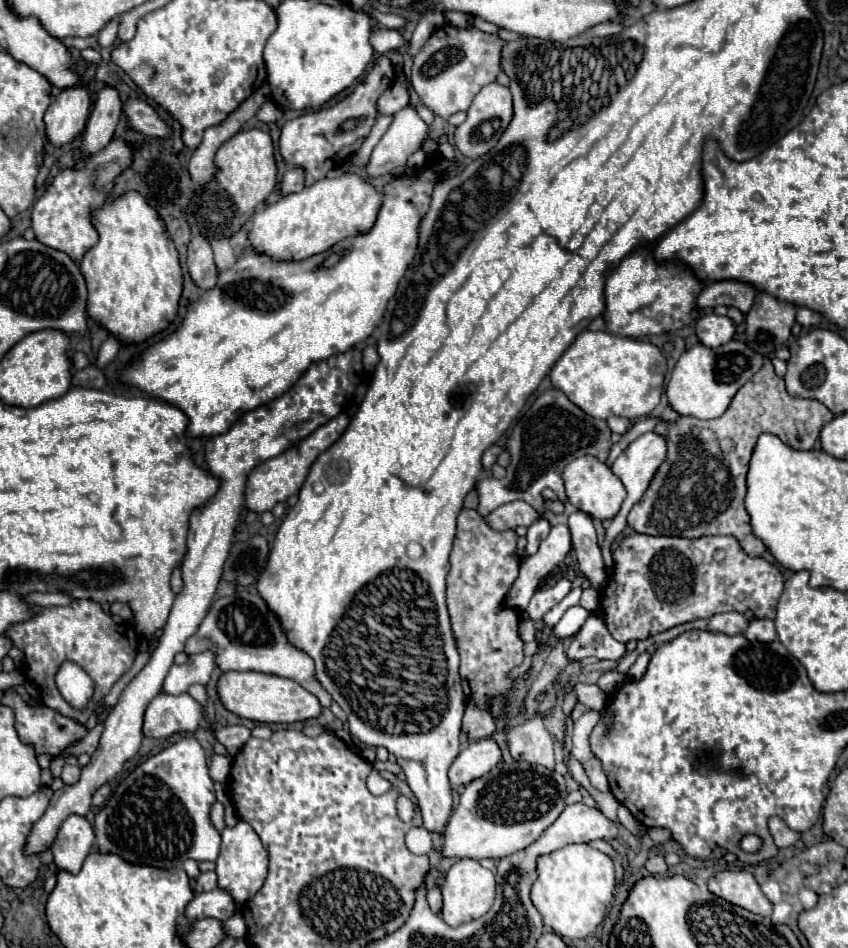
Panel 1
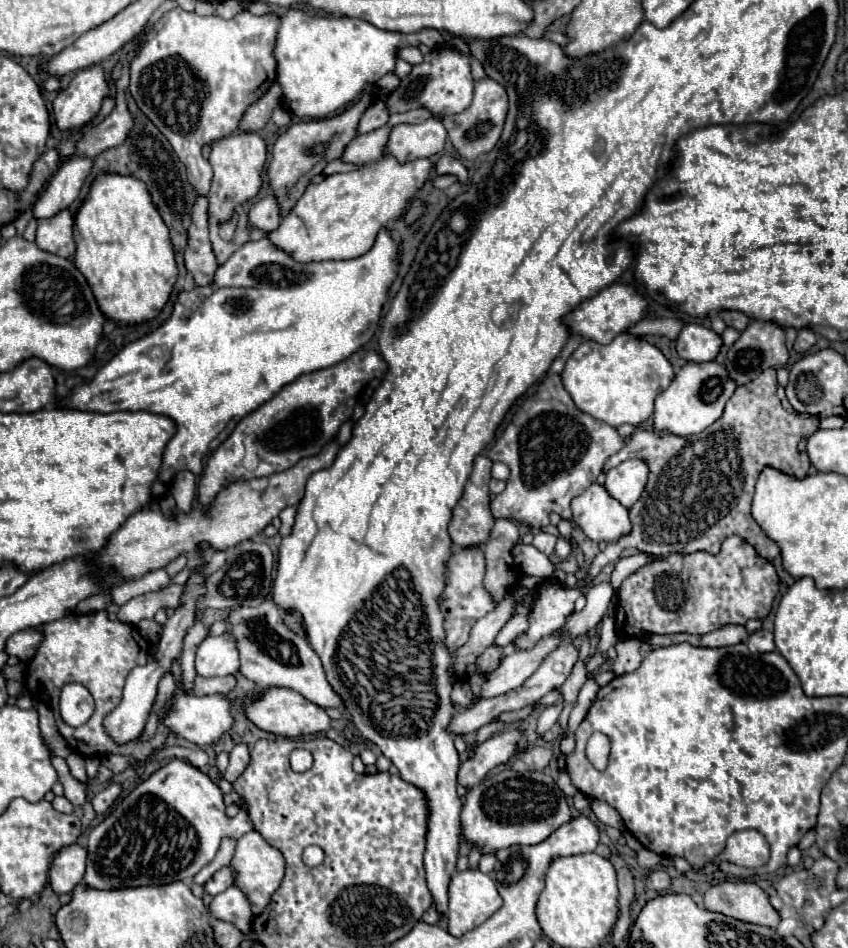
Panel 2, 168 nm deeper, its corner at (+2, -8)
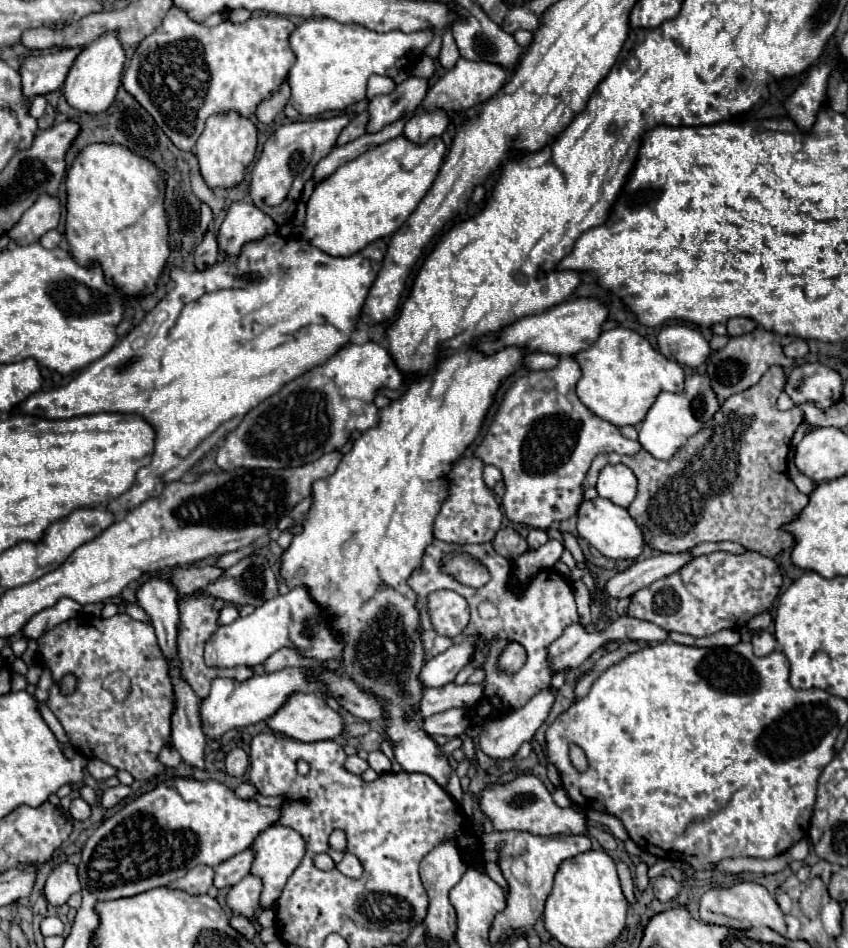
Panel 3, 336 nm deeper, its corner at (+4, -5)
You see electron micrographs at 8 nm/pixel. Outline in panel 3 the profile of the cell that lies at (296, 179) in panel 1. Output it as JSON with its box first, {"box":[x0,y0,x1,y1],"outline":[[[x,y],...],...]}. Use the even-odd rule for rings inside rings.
{"box":[217,201,279,255],"outline":[[[237,201],[229,207],[217,241],[227,255],[239,255],[239,249],[245,243],[263,239],[269,233],[277,233],[277,229],[279,225],[267,213],[261,213],[261,209],[257,209],[253,203]]]}

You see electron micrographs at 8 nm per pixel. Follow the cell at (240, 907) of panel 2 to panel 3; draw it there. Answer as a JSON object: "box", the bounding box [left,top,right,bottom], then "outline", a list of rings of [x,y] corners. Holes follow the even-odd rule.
{"box":[227,875,261,919],"outline":[[[247,875],[229,889],[227,907],[233,913],[251,919],[259,911],[259,893],[261,893],[261,881],[253,875]]]}

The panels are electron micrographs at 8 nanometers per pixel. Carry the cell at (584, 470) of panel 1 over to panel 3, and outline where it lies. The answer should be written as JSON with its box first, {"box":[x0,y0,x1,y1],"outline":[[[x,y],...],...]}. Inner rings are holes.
{"box":[577,499,643,559],"outline":[[[585,499],[577,511],[577,531],[607,559],[637,559],[643,551],[643,535],[627,509],[611,503],[609,499]]]}

